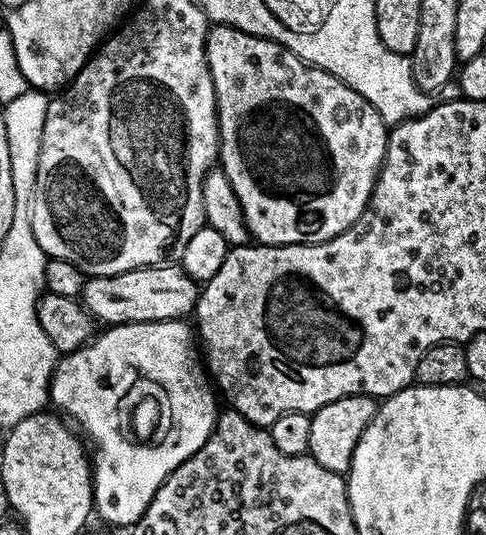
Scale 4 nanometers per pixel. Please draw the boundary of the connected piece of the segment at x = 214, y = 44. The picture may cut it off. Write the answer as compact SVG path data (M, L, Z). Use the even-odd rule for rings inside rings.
M215 25L207 31L207 65L211 68L217 111L219 112L219 155L218 164L225 171L229 183L239 200L247 232L261 245L316 245L322 241L341 235L357 218L371 198L375 180L383 166L383 156L387 150L388 126L383 123L383 116L368 103L353 87L338 81L324 69L308 65L306 61L291 53L284 45L278 45L267 37L249 35L231 25Z

